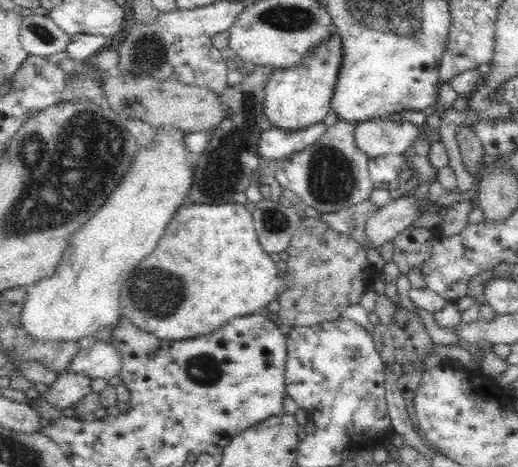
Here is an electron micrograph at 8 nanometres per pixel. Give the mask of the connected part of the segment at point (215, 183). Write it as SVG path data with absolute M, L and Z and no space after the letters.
M252 66L239 84L228 87L219 97L224 118L210 130L208 146L202 154L194 156L192 186L188 190L186 203L216 205L234 203L236 192L245 192L251 185L252 176L263 165L258 153L261 123L264 114L265 86L273 68Z

